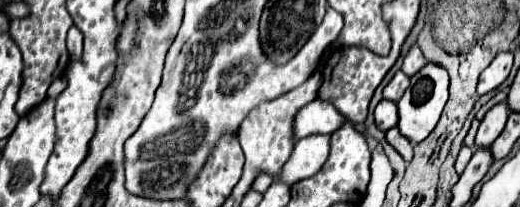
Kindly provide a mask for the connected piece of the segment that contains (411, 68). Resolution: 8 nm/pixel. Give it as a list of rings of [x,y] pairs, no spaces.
[[[414,45],[414,47],[410,49],[410,53],[404,57],[402,71],[404,71],[408,77],[412,77],[412,75],[416,75],[424,65],[426,65],[426,59],[424,59],[424,55],[422,55],[420,47],[418,47],[418,45]]]

